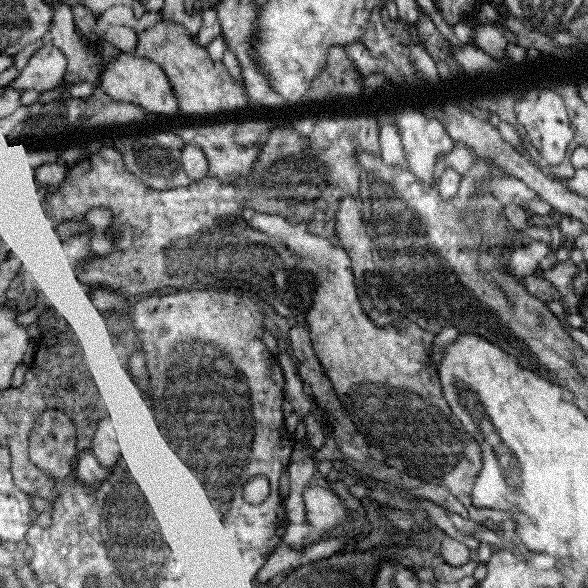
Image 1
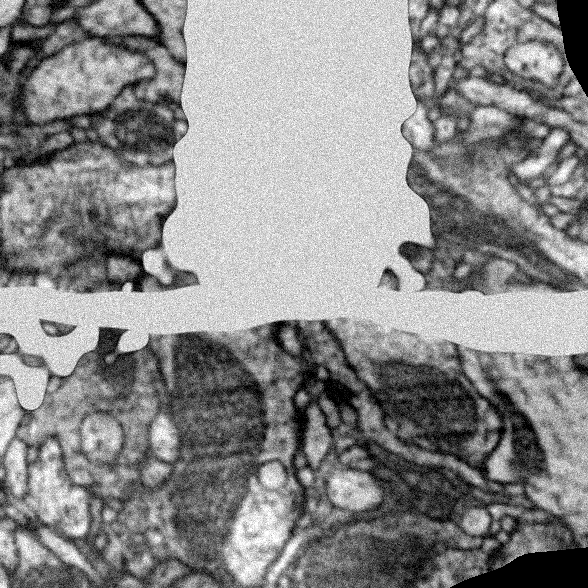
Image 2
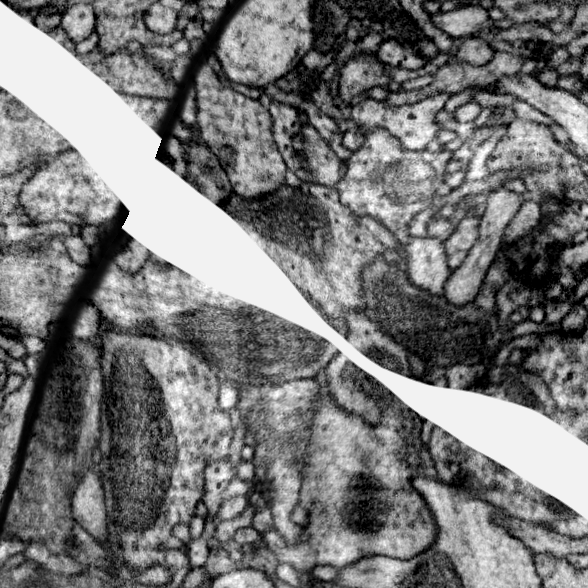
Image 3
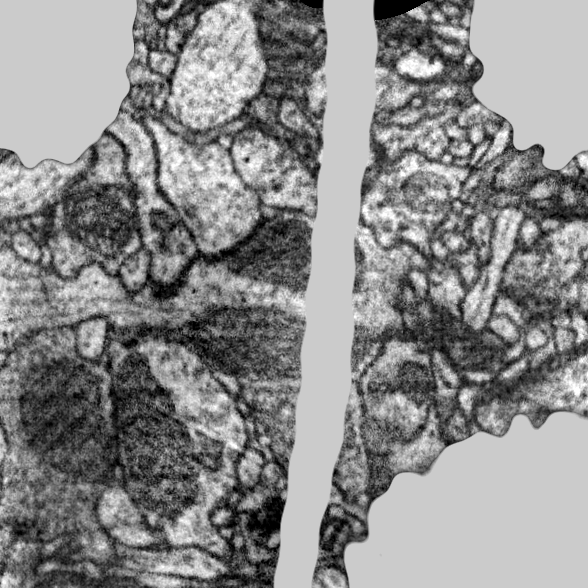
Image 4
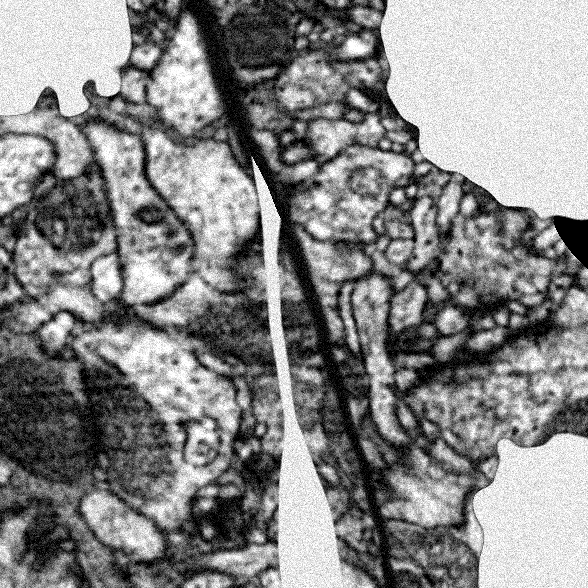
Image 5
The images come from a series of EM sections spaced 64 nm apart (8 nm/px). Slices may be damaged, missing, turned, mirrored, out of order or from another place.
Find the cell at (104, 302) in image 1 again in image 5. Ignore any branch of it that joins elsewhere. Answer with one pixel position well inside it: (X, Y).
(54, 333)

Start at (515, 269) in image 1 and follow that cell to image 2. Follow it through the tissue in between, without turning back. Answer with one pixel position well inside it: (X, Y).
(533, 168)

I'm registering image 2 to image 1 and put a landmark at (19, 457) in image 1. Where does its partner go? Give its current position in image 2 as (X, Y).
(69, 455)

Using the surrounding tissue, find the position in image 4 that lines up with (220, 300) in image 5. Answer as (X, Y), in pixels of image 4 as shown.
(221, 310)

